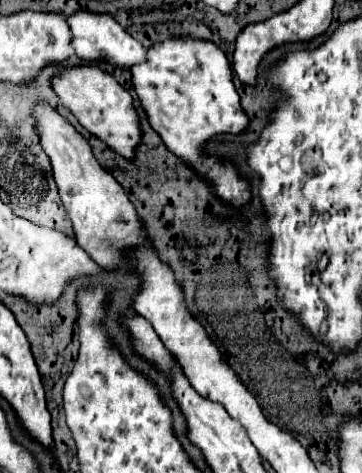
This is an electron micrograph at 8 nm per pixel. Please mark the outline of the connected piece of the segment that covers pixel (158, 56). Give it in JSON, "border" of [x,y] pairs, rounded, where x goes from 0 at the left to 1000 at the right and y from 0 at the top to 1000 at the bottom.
{"border":[[[475,78],[459,82],[448,91],[425,91],[420,99],[403,104],[409,125],[403,125],[403,146],[376,146],[365,142],[365,180],[370,192],[387,209],[392,230],[409,243],[409,256],[420,264],[425,277],[436,277],[436,285],[448,290],[448,298],[459,302],[459,311],[486,323],[492,332],[503,332],[519,349],[541,353],[564,374],[575,374],[591,387],[591,404],[602,408],[602,416],[613,416],[613,425],[646,433],[646,438],[669,438],[674,429],[691,425],[691,395],[680,383],[669,383],[657,374],[657,366],[646,362],[646,353],[635,345],[608,345],[602,336],[580,336],[580,332],[558,332],[552,311],[569,294],[580,294],[586,285],[602,281],[669,281],[685,264],[685,247],[674,243],[669,226],[663,226],[663,205],[652,197],[646,171],[641,171],[641,146],[635,133],[619,116],[619,108],[591,95],[586,87],[569,82],[530,82],[530,78]]]}

